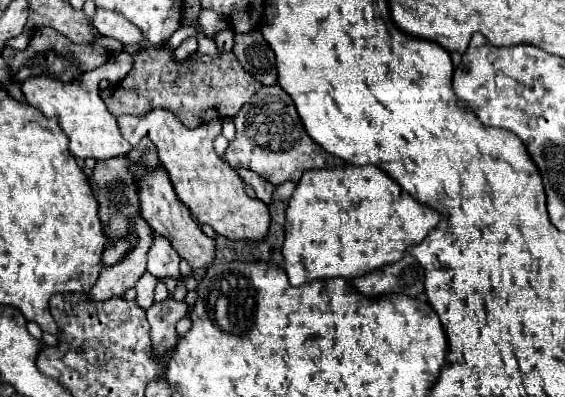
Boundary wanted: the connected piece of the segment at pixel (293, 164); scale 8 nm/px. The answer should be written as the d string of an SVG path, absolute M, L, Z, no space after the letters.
M278 84L262 86L260 92L256 92L250 102L242 106L236 116L232 116L232 122L236 126L236 138L226 148L222 156L224 162L228 162L234 170L252 170L274 186L280 186L288 180L298 182L302 172L306 170L344 166L340 158L326 154L322 148L318 148L318 144L312 142L312 138L304 130L292 98Z

